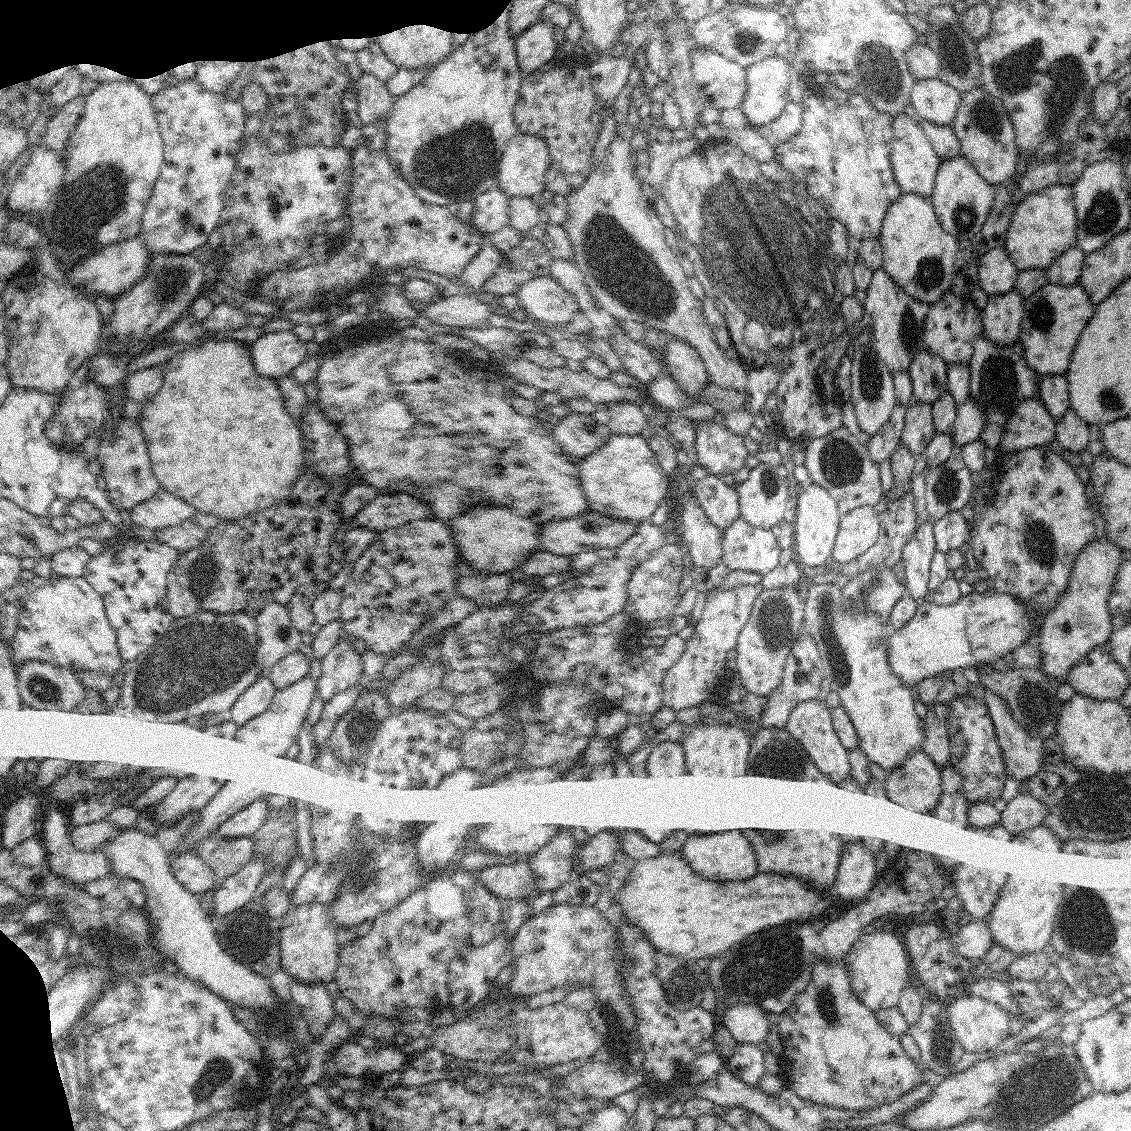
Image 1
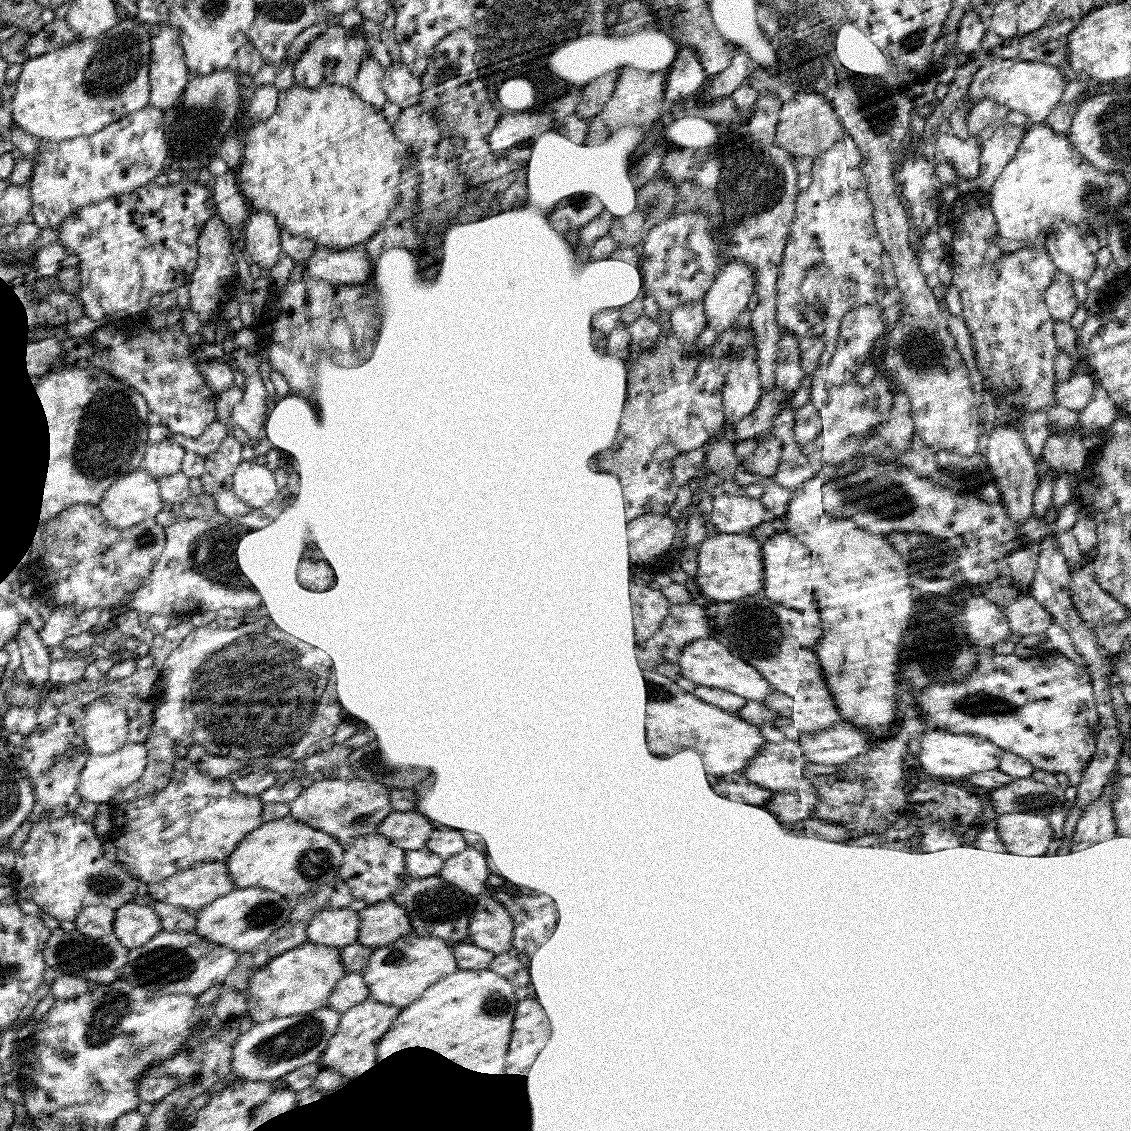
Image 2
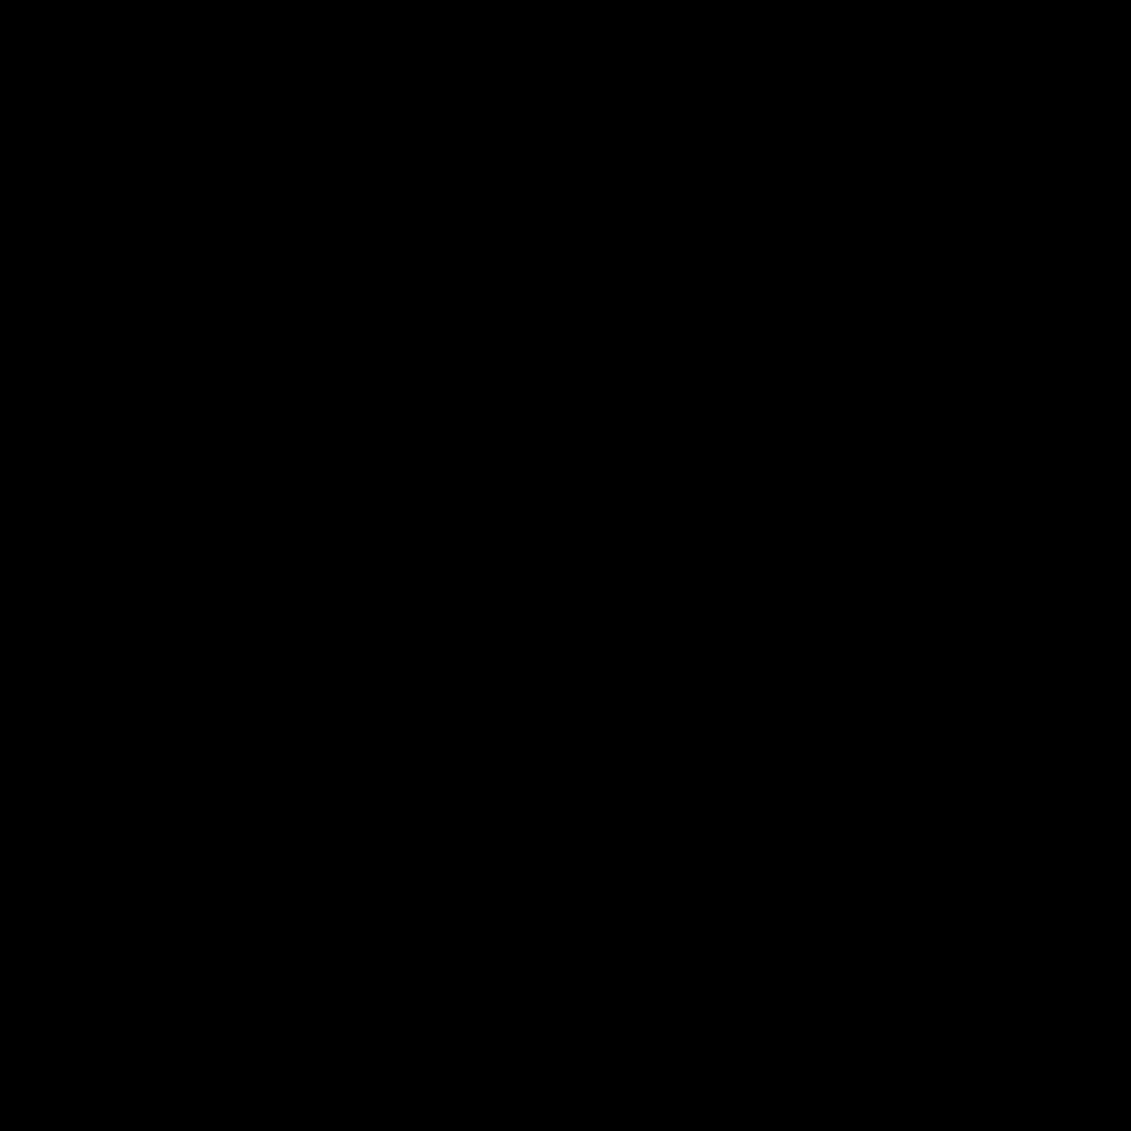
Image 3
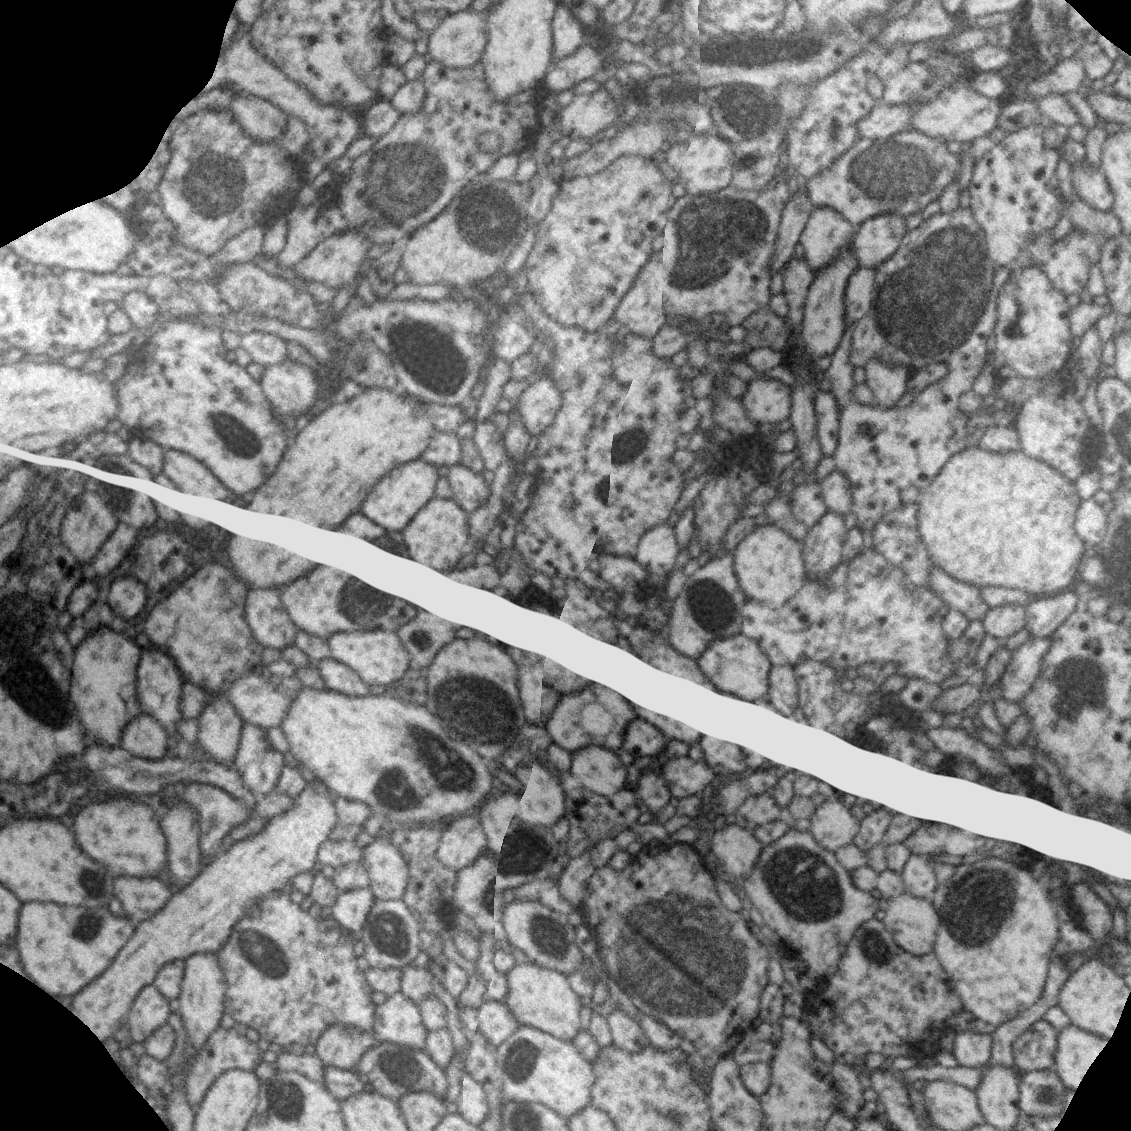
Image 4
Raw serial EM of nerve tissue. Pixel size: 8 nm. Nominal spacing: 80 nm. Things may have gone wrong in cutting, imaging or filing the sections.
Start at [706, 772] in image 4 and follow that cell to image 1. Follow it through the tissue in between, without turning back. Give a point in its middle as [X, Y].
[718, 450]

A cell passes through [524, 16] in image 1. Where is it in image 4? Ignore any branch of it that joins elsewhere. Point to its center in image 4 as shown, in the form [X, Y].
[997, 1091]

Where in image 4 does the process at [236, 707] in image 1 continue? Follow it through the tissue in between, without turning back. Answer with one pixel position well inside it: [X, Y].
[861, 288]

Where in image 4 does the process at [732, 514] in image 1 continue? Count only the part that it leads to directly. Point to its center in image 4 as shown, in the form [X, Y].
[641, 739]

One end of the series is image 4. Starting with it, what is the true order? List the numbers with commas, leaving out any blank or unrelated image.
4, 2, 1

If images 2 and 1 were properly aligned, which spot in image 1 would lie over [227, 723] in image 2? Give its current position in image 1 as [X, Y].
[773, 214]

